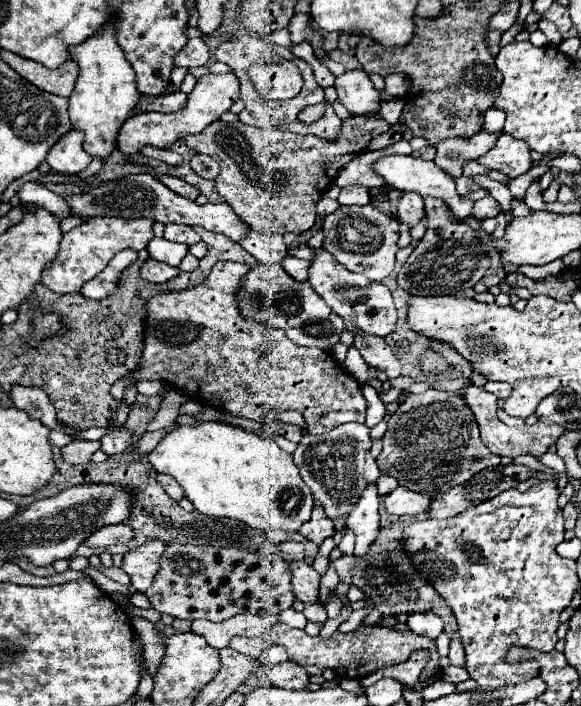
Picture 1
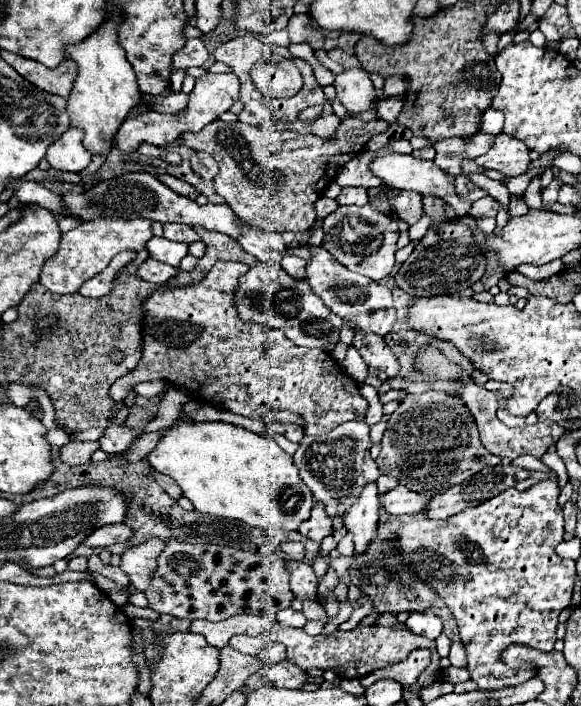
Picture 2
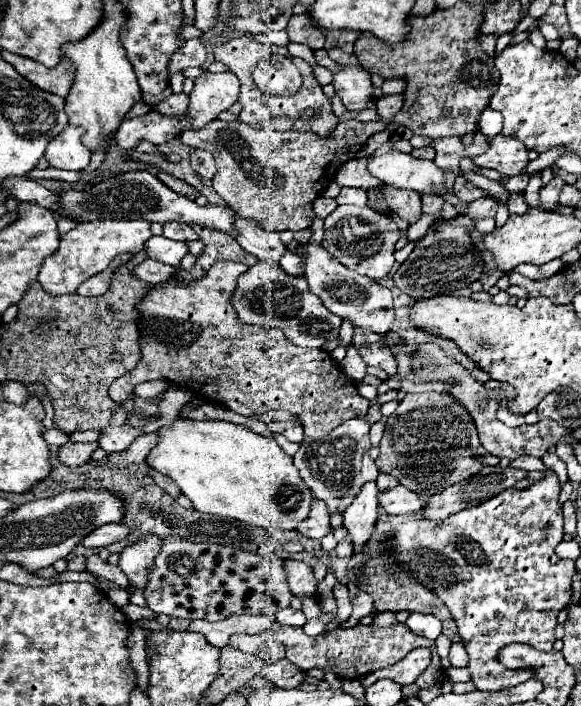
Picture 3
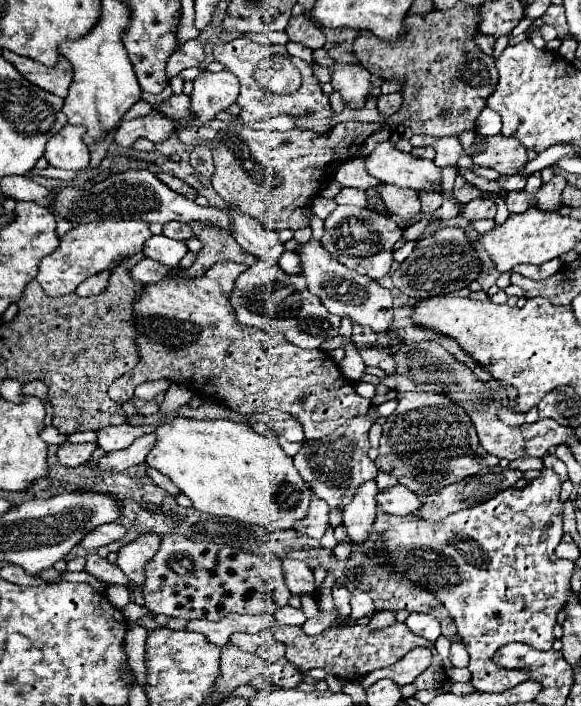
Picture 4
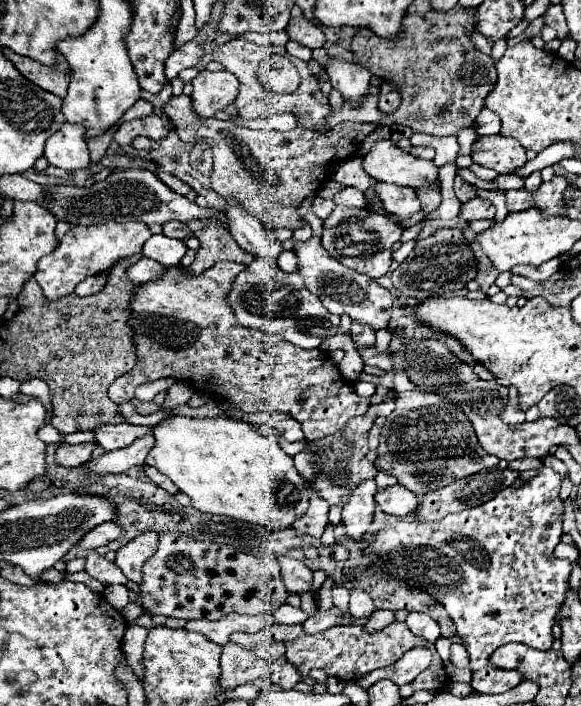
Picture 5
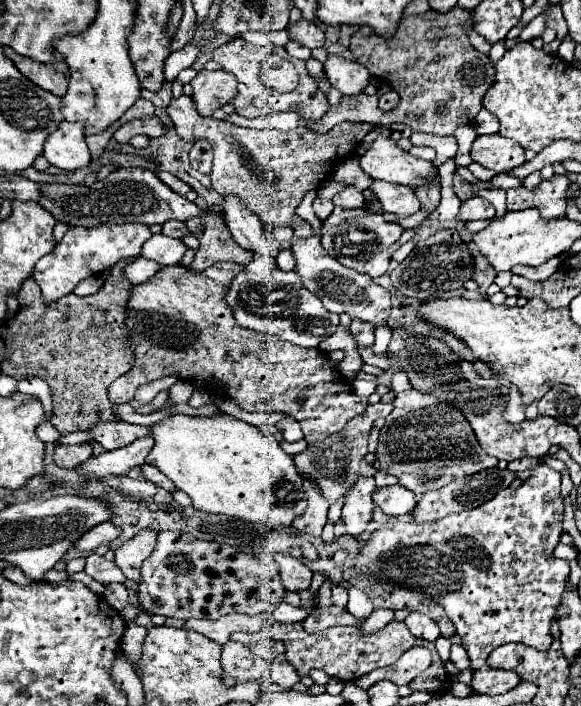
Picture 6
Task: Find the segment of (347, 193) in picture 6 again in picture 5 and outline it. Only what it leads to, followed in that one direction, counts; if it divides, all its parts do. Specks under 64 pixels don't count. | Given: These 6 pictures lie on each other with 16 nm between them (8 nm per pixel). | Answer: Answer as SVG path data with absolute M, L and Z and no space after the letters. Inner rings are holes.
M344 188L342 192L338 192L334 196L334 202L338 206L354 206L354 208L364 208L366 206L366 198L364 192L356 190L356 188Z

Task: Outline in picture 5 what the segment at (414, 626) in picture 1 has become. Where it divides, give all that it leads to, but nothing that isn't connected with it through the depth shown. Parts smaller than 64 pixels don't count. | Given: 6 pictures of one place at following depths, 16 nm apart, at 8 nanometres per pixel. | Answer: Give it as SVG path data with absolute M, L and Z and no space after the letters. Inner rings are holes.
M412 612L412 614L408 614L408 618L406 618L406 626L410 628L410 632L412 632L414 636L426 638L426 640L430 640L430 642L434 642L434 640L440 636L438 622L432 620L432 618L426 616L426 614L420 614L420 612Z

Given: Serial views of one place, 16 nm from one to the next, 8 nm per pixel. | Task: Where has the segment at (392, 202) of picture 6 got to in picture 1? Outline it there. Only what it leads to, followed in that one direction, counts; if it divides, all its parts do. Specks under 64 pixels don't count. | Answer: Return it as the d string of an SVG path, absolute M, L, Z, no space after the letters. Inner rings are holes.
M400 192L396 202L396 212L400 214L400 222L412 228L424 216L422 196L416 192Z

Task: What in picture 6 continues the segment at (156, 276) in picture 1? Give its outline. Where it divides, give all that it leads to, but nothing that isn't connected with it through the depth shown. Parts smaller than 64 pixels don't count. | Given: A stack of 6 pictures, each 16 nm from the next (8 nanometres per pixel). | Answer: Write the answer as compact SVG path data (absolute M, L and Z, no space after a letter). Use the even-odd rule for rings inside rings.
M138 256L134 262L126 264L122 272L124 272L124 278L128 278L130 284L142 284L142 282L150 280L158 270L160 270L160 266L156 262Z

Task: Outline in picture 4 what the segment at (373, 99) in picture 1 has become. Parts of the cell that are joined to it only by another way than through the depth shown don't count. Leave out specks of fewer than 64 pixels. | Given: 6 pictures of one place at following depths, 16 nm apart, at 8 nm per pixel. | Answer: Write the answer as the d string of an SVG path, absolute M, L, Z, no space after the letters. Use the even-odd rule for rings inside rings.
M334 60L328 70L332 76L330 84L342 94L342 100L352 108L360 108L372 88L370 72L360 64L346 64L340 60Z

